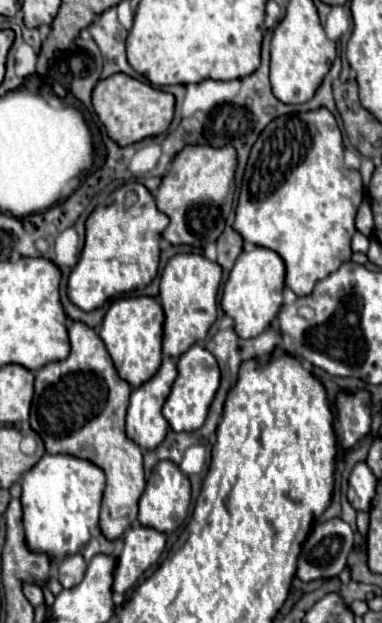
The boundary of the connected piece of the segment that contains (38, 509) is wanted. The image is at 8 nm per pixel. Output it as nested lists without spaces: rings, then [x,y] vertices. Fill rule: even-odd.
[[[43,454],[39,462],[21,478],[21,504],[25,542],[31,552],[43,552],[55,566],[91,538],[91,530],[99,524],[101,494],[105,476],[93,462],[73,458],[69,454]]]

